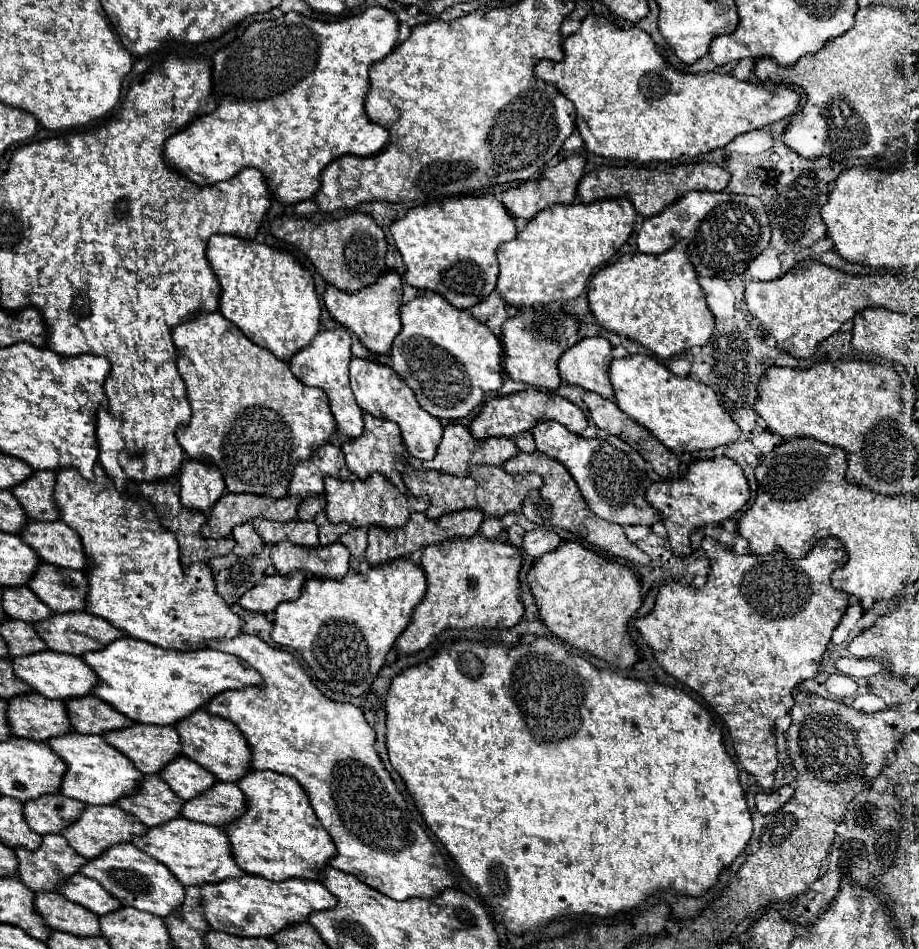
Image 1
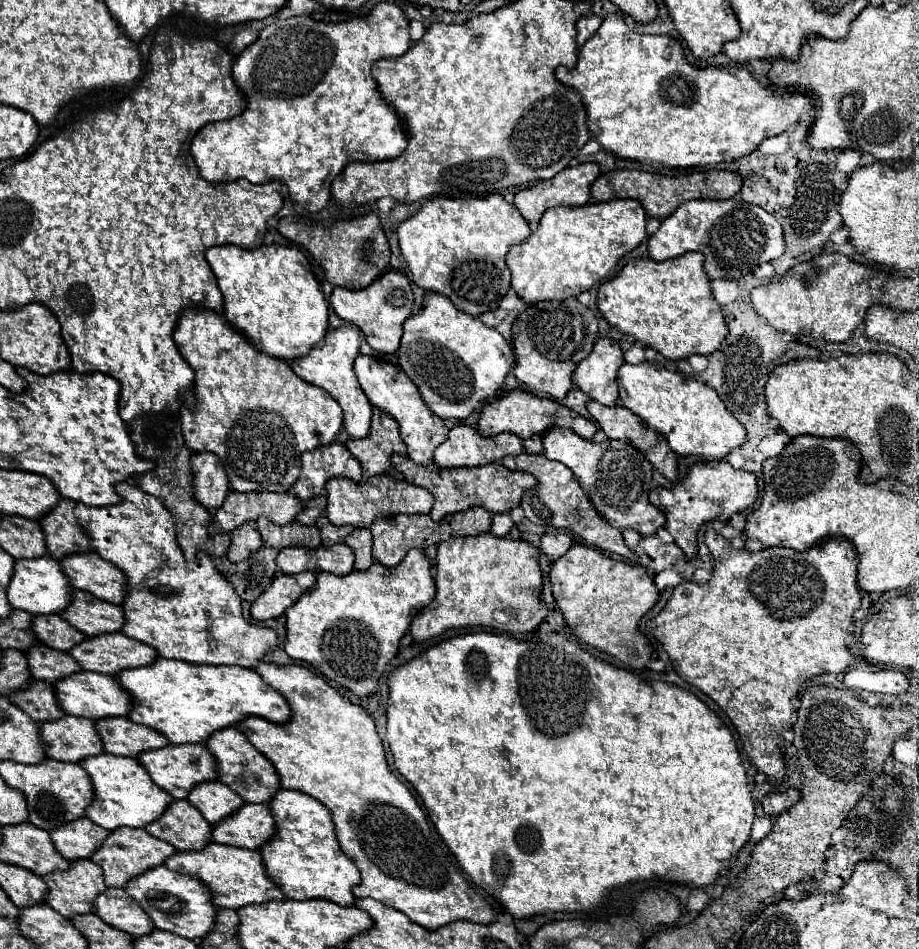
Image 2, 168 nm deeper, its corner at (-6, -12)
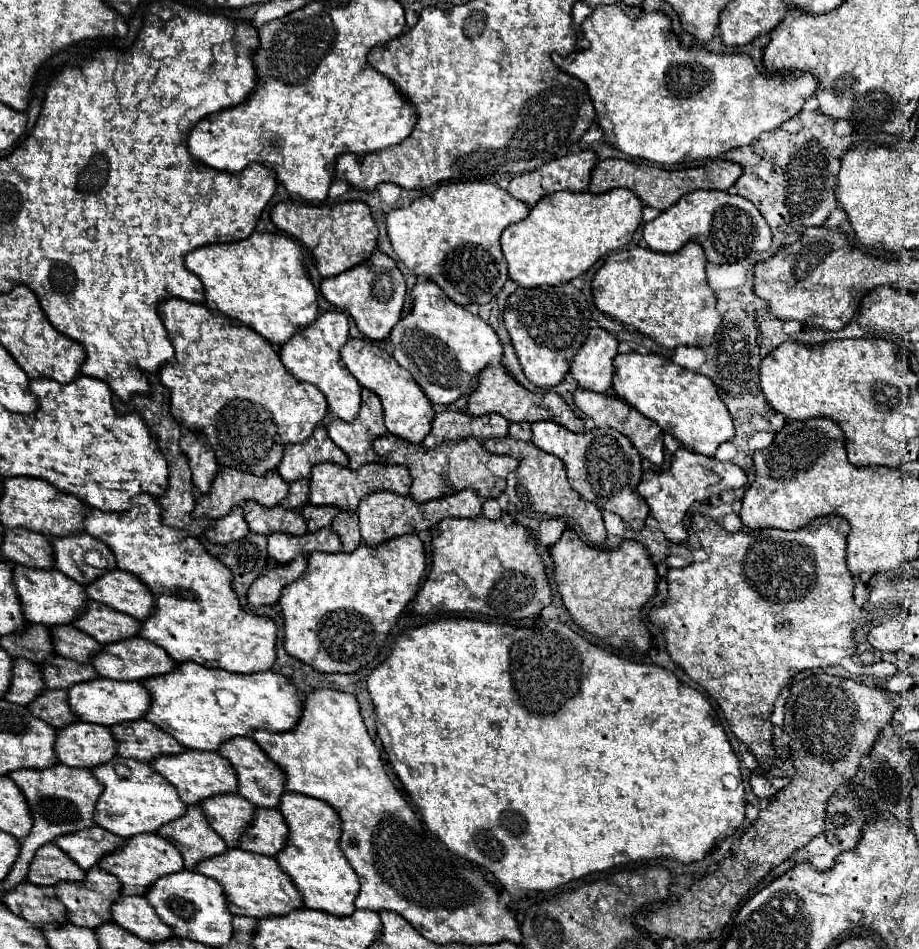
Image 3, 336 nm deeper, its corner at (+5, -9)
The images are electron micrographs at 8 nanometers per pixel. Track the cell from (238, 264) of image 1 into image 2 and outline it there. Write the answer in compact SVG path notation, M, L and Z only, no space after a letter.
M223 245L207 249L205 257L223 293L225 319L245 333L261 353L295 361L305 357L327 335L327 301L301 249L285 245L261 245L257 249Z

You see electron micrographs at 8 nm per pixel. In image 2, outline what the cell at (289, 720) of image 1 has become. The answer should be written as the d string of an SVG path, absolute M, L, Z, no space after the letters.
M259 661L255 671L261 679L281 693L291 707L291 717L285 723L271 723L263 717L247 717L237 723L237 729L261 751L275 767L281 777L283 789L295 789L307 793L321 801L333 817L335 835L343 849L343 853L357 865L361 873L361 883L353 887L355 897L373 897L387 907L393 907L405 913L413 923L439 929L457 919L469 919L475 923L491 923L497 919L497 913L487 905L487 901L473 891L473 887L465 881L461 869L451 863L445 853L445 845L437 835L431 835L431 825L427 815L409 793L409 789L389 771L385 761L383 743L375 731L375 723L369 713L345 701L333 687L329 687L321 677L311 673L301 665L275 665L267 661Z

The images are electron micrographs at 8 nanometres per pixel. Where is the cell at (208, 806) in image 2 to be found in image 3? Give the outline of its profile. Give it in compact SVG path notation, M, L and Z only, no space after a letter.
M240 794L212 796L202 802L210 826L224 838L228 848L240 848L240 838L252 824L256 806Z

